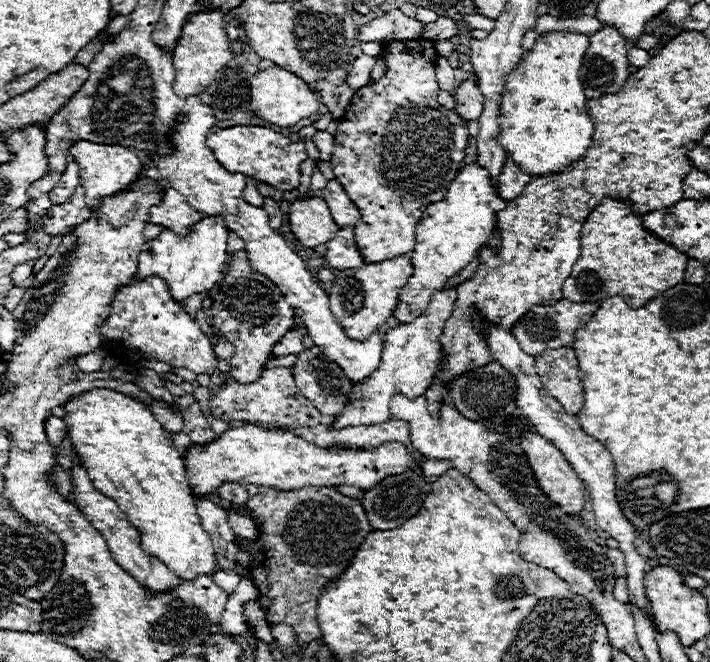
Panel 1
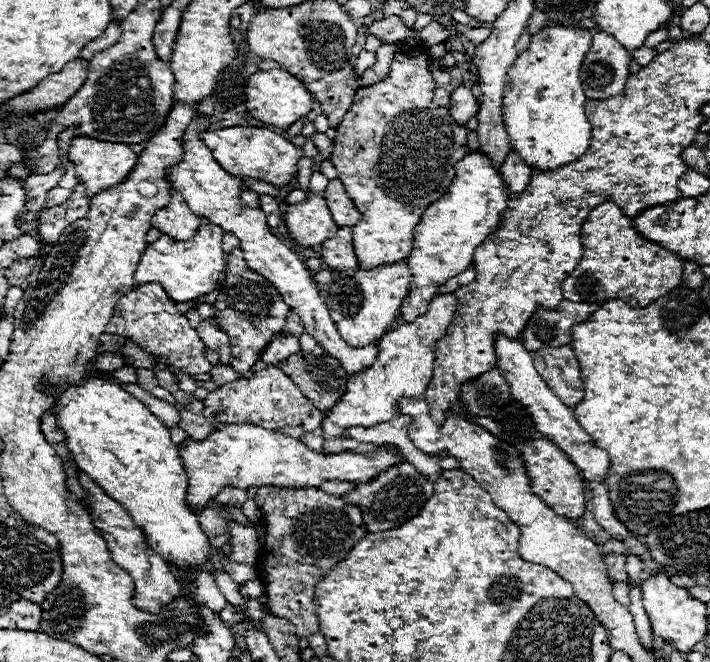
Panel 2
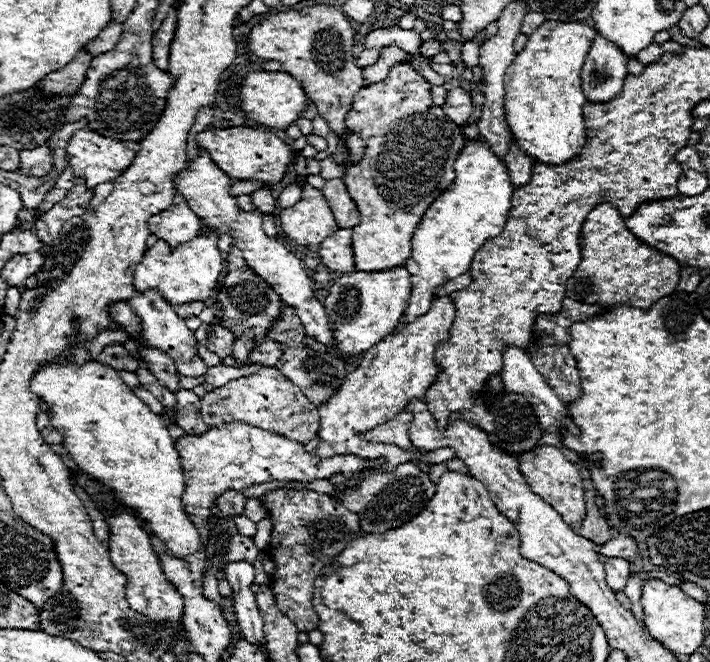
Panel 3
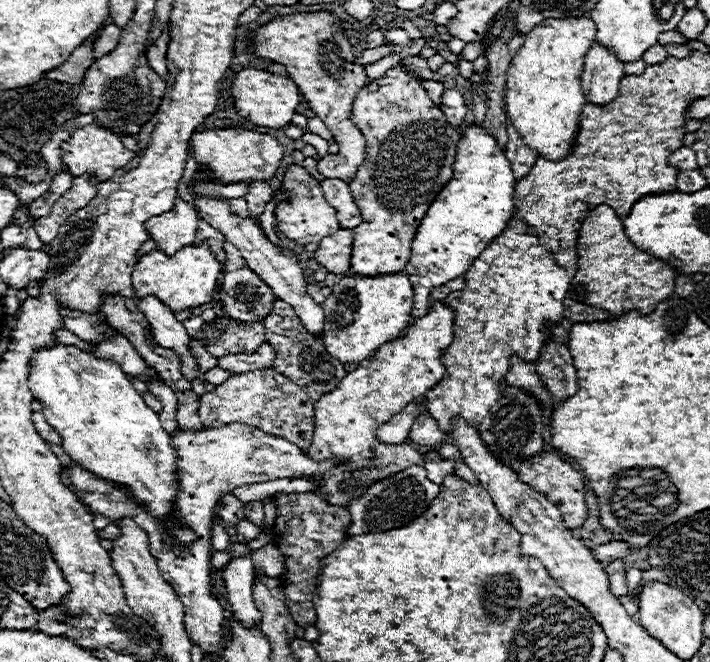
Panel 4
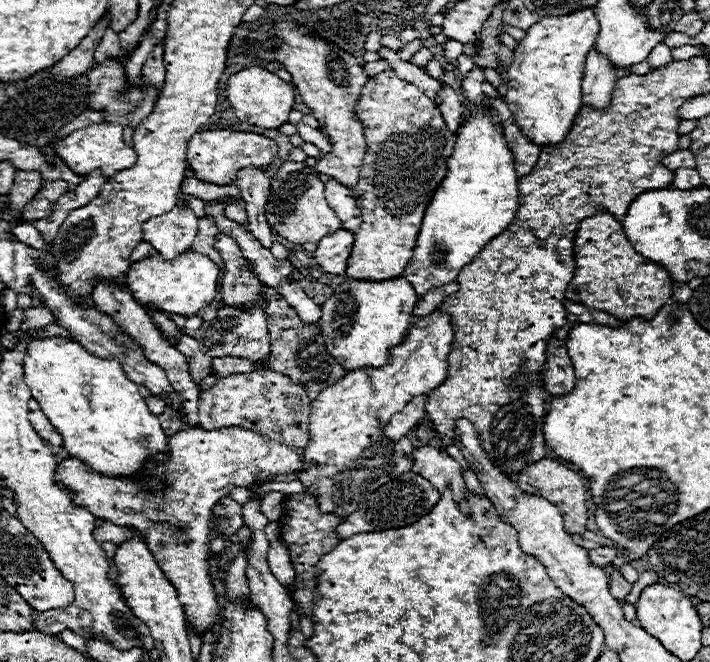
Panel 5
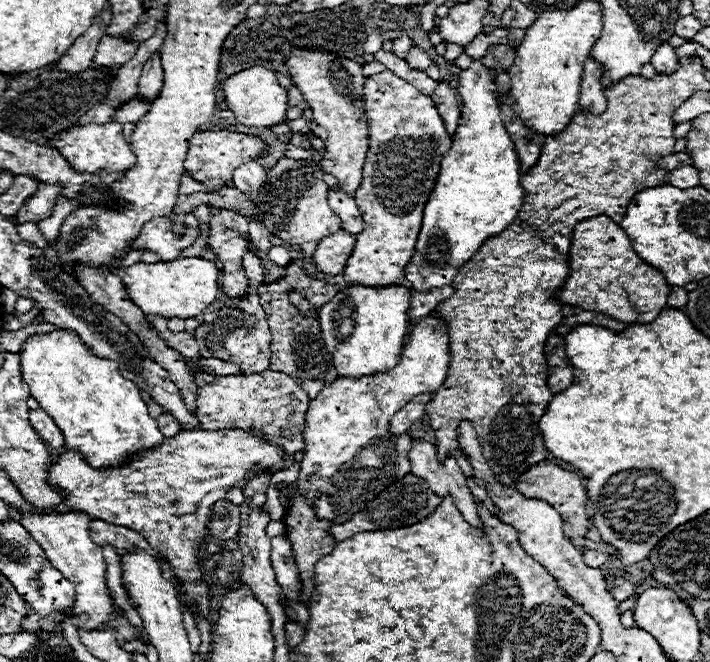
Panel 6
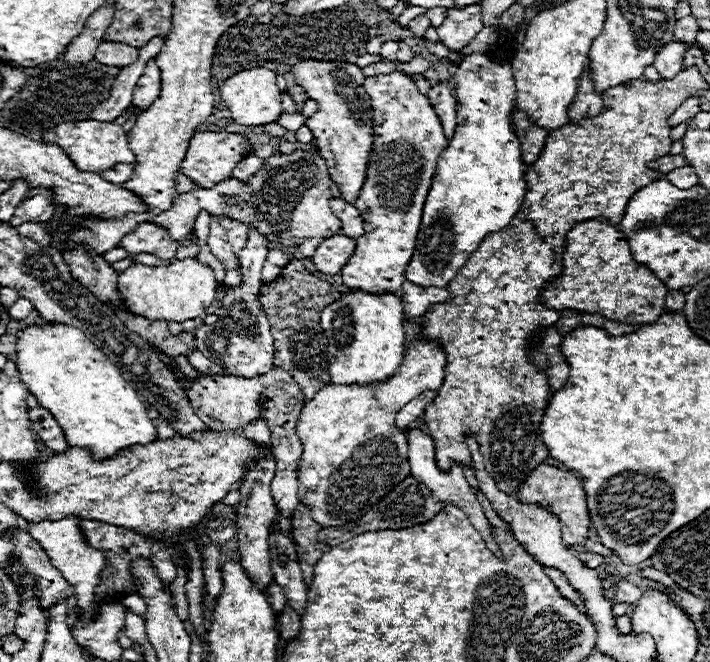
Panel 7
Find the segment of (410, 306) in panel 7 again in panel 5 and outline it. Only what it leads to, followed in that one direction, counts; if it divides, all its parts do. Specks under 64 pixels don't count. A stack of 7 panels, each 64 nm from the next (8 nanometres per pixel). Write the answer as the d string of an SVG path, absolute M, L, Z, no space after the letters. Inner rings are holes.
M451 282L446 284L446 286L434 288L434 290L428 292L422 300L418 300L418 304L416 304L416 308L414 308L414 316L426 316L426 314L430 314L430 312L444 300L444 296L456 292L458 288L460 288L458 282Z

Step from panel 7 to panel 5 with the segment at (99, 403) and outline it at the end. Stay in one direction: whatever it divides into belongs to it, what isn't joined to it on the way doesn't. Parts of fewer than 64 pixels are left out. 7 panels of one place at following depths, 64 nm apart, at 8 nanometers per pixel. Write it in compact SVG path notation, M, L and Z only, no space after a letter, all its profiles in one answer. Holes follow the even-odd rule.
M62 336L32 340L28 344L28 360L24 360L24 380L32 392L32 398L38 400L40 410L48 416L48 420L52 420L52 426L58 428L64 440L62 446L72 458L78 458L90 470L104 476L140 478L144 492L164 492L164 480L150 476L154 466L148 464L156 462L158 454L168 454L168 436L164 434L158 416L148 410L136 384L126 378L122 366L116 360L96 358L78 342L70 342Z

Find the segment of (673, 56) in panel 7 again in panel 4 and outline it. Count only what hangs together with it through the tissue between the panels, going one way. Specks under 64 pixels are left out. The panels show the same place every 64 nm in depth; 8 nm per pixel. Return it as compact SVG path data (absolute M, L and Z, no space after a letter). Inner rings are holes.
M656 44L656 46L652 46L652 48L648 48L648 52L644 52L644 62L646 64L660 64L662 60L666 60L668 58L668 52L664 50L664 46L662 44Z

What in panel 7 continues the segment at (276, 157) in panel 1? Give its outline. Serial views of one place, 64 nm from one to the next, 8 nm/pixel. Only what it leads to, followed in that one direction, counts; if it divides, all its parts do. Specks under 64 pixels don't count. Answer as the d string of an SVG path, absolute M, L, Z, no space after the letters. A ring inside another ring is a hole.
M196 132L190 140L186 158L182 160L180 172L188 176L194 184L200 188L214 188L218 182L226 180L232 176L232 170L236 164L252 150L252 144L240 136L240 134L230 134L230 132Z

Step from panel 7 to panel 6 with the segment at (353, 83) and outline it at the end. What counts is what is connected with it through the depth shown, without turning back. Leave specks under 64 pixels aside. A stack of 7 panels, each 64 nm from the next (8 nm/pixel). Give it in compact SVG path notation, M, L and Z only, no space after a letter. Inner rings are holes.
M302 48L292 50L286 58L286 66L292 82L314 112L314 120L308 122L308 126L324 142L324 154L320 160L322 170L332 174L338 180L338 186L352 196L362 182L362 166L368 152L368 120L362 94L366 76L362 74L362 66L330 52Z

